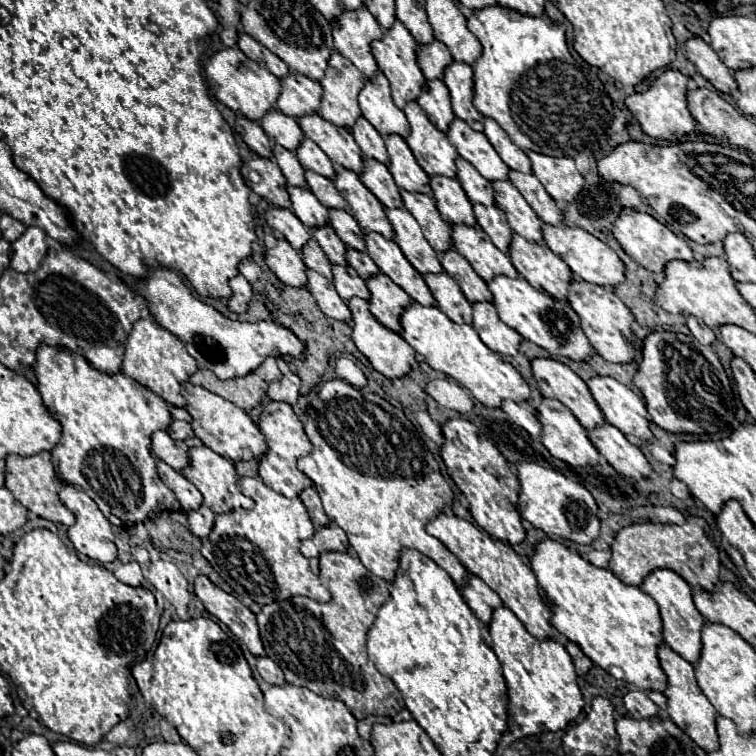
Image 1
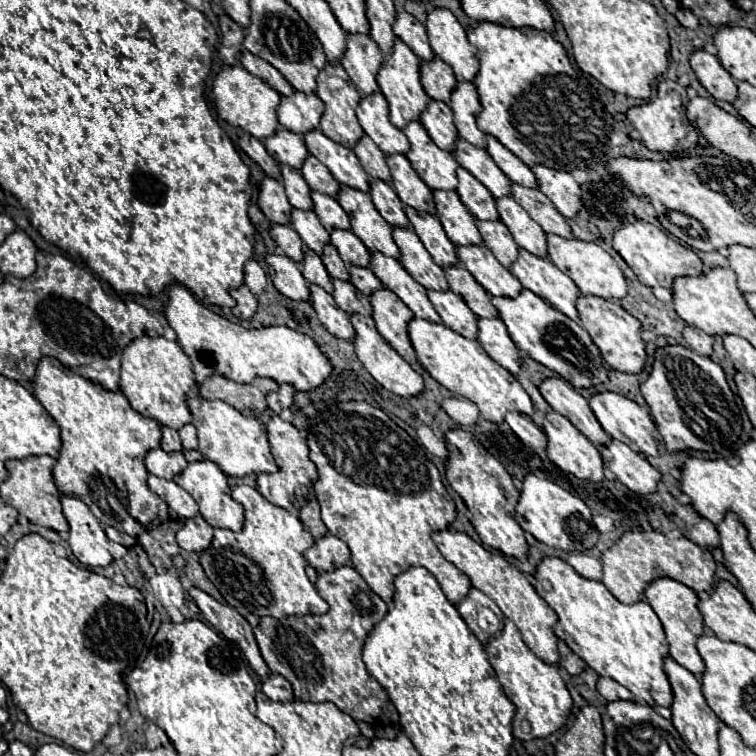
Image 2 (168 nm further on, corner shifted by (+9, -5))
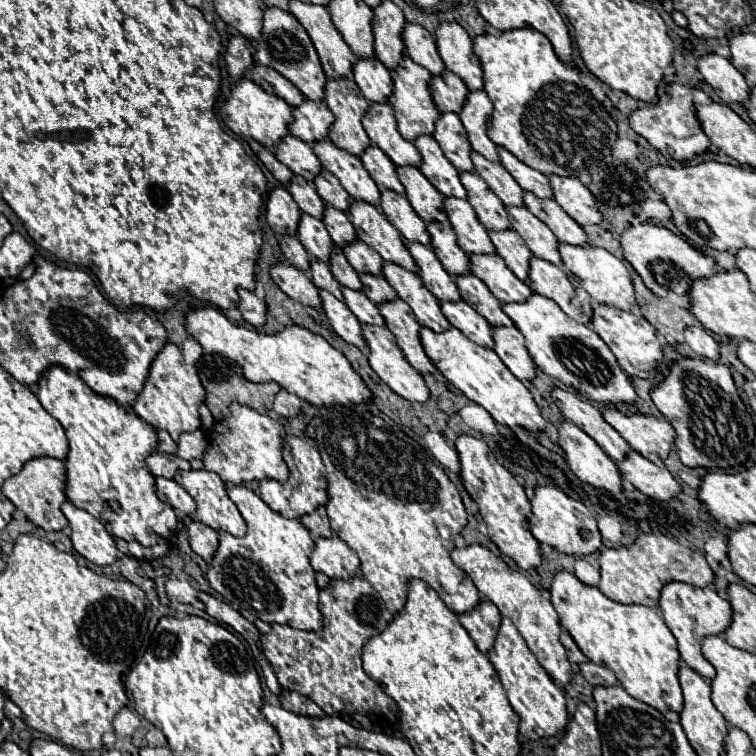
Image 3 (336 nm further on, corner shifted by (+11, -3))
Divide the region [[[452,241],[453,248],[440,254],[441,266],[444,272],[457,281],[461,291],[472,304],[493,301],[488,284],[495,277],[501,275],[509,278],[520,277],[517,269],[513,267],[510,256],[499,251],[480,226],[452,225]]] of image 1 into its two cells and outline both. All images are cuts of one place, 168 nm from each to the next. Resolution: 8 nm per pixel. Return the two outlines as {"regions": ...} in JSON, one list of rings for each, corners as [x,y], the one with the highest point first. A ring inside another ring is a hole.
{"regions":[[[[452,225],[452,241],[453,248],[469,261],[486,284],[501,275],[509,278],[520,277],[510,256],[499,251],[480,226]]],[[[455,248],[440,254],[440,260],[444,272],[457,281],[469,302],[475,304],[493,301],[488,284],[477,275],[469,261],[460,255]]]]}

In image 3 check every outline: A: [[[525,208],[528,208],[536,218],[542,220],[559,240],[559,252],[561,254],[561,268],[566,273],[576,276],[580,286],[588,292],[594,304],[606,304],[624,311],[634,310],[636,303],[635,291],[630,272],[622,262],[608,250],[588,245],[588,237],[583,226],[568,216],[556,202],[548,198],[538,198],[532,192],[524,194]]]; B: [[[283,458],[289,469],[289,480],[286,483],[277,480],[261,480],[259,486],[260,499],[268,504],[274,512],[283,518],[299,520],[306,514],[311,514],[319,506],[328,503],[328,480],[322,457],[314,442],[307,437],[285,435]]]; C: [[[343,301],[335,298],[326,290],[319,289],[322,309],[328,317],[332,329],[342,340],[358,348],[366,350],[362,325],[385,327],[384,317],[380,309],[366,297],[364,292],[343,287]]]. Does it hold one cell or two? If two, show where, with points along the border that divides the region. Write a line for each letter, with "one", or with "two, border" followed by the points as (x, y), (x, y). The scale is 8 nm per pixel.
A: two, border (559, 243), (573, 245), (587, 245)
B: one
C: two, border (343, 300), (355, 317), (363, 323)

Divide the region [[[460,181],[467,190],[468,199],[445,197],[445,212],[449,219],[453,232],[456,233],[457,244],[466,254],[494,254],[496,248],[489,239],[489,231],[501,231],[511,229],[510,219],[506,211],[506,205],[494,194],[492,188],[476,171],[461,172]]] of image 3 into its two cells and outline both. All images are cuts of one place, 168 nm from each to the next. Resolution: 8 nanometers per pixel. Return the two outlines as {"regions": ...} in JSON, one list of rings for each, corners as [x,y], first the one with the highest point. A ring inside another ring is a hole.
{"regions":[[[[476,171],[461,172],[460,181],[467,190],[468,203],[472,204],[478,219],[488,231],[511,229],[507,206]]],[[[445,197],[444,205],[449,225],[456,233],[457,244],[466,254],[496,253],[494,243],[489,239],[488,229],[480,222],[468,199]]]]}

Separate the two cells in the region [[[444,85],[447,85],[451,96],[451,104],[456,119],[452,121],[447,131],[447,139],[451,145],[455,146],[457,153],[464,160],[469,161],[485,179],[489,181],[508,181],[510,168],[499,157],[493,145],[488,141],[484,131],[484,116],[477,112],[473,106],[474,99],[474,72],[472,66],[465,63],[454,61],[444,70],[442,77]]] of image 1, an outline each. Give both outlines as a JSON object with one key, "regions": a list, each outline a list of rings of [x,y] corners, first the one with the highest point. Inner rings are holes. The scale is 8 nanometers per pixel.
{"regions":[[[[454,61],[444,70],[442,77],[451,96],[451,104],[456,118],[463,120],[476,132],[484,131],[484,116],[473,106],[474,72],[472,66]]],[[[456,118],[449,126],[447,139],[455,146],[459,156],[469,161],[485,179],[492,182],[508,181],[510,168],[483,132],[474,131],[463,120]]]]}

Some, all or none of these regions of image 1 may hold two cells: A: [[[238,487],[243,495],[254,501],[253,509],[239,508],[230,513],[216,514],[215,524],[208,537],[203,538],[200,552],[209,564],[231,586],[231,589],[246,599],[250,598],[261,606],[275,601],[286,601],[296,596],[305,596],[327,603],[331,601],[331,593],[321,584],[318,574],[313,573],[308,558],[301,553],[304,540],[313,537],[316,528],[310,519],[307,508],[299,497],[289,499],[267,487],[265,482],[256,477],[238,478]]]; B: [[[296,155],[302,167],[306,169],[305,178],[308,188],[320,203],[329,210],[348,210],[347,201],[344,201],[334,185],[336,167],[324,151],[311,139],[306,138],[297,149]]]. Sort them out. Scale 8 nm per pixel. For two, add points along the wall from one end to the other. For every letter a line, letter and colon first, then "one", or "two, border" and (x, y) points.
A: one
B: two, border (306, 170), (318, 172), (333, 180)

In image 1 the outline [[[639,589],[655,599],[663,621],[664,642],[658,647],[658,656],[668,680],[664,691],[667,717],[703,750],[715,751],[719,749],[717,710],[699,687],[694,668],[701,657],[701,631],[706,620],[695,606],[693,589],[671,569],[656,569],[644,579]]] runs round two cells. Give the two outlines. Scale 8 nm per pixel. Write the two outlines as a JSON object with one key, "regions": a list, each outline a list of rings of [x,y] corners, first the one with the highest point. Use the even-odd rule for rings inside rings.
{"regions":[[[[656,569],[644,579],[639,589],[655,599],[659,607],[663,621],[664,642],[685,661],[697,666],[702,651],[701,631],[706,620],[695,606],[691,585],[671,569]]],[[[665,642],[658,647],[658,656],[661,668],[665,671],[668,680],[668,687],[664,691],[667,717],[703,750],[710,752],[719,749],[717,710],[699,687],[694,666],[685,661],[681,655],[675,653]]]]}

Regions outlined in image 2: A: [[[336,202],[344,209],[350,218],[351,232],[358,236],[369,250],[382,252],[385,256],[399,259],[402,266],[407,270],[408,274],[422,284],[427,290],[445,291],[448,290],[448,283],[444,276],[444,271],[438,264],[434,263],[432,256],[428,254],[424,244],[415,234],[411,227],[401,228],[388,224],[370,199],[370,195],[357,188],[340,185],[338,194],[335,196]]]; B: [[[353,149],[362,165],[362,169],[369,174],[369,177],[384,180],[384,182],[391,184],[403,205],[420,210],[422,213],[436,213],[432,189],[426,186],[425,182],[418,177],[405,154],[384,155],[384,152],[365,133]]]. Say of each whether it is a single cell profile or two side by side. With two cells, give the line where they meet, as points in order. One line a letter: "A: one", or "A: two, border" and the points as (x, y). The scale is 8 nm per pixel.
A: two, border (393, 227), (391, 229), (391, 236), (399, 250), (399, 258)
B: two, border (386, 155), (385, 164), (391, 178), (391, 183)

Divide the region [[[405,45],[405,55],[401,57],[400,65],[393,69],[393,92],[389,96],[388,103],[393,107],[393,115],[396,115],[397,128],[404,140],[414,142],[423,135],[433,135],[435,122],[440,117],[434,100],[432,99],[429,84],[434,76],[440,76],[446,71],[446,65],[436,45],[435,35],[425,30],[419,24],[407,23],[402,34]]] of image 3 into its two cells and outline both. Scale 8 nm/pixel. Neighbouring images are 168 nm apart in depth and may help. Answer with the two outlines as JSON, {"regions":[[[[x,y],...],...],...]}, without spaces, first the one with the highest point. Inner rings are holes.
{"regions":[[[[407,23],[404,26],[402,39],[406,55],[415,60],[420,67],[430,71],[433,77],[440,76],[446,71],[446,65],[438,53],[435,35],[425,30],[423,26]]],[[[408,55],[401,57],[400,65],[393,69],[393,92],[389,96],[388,103],[393,107],[393,115],[396,115],[397,128],[404,140],[414,142],[416,138],[423,135],[433,135],[435,122],[440,117],[434,100],[432,99],[429,84],[432,81],[432,74],[426,68],[420,67],[415,60]]]]}

